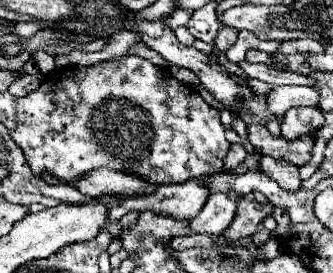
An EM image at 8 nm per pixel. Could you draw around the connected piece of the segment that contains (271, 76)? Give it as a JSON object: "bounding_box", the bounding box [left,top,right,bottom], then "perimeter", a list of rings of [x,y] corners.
{"bounding_box":[240,61,316,85],"perimeter":[[[246,61],[240,63],[242,71],[246,71],[248,77],[254,77],[254,79],[260,79],[260,81],[266,81],[270,85],[314,85],[316,81],[308,75],[302,75],[302,73],[294,73],[294,71],[282,71],[282,69],[272,69],[272,67],[266,67],[266,65],[250,65]]]}

